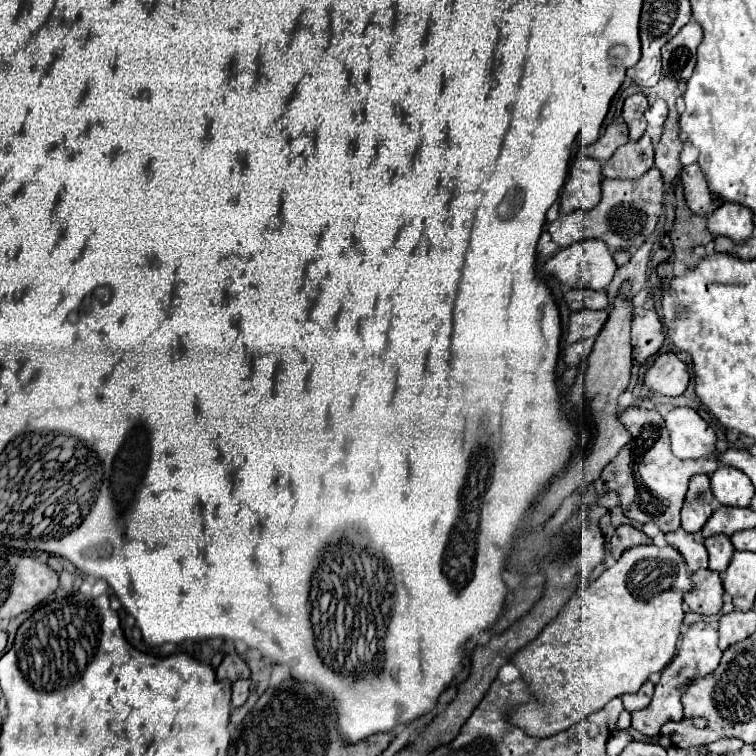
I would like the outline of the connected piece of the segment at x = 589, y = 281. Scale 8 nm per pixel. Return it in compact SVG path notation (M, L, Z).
M595 238L561 248L553 258L547 260L543 270L567 284L567 264L575 264L579 268L579 278L575 284L571 284L575 288L605 290L617 272L617 262L613 260L607 244Z

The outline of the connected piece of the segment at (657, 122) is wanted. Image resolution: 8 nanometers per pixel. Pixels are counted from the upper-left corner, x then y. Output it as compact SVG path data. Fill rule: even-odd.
M657 98L645 112L645 120L649 122L649 126L663 126L663 122L667 120L667 104L663 98Z

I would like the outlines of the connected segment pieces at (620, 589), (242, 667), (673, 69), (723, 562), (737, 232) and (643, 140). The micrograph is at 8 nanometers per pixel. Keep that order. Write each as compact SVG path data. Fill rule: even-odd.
M633 546L589 586L579 588L555 622L513 656L513 664L533 688L533 704L517 708L513 724L531 736L557 734L601 710L615 696L637 692L653 672L661 672L677 652L685 594L693 590L685 558L673 546Z
M231 652L223 658L221 666L217 668L217 680L235 682L235 680L241 680L241 678L249 678L249 668L247 668L247 664L241 656Z
M691 20L683 26L661 50L663 54L663 72L665 76L689 80L697 60L697 46L703 40L703 28L699 22Z
M725 534L709 536L709 540L705 540L705 546L709 550L709 568L717 570L717 572L725 572L725 568L729 566L731 558L733 558L733 552L735 552L729 536L725 536Z
M725 202L717 212L707 216L707 228L713 236L727 236L733 242L745 242L753 236L753 214L741 206Z
M645 134L639 140L629 140L627 144L619 146L617 152L609 158L603 166L605 178L637 178L643 176L653 166L655 150L651 136Z

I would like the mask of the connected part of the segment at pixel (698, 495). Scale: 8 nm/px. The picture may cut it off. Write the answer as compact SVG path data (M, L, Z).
M695 474L689 480L689 490L681 510L681 528L689 532L699 532L707 518L713 514L715 498L709 486L707 474Z

